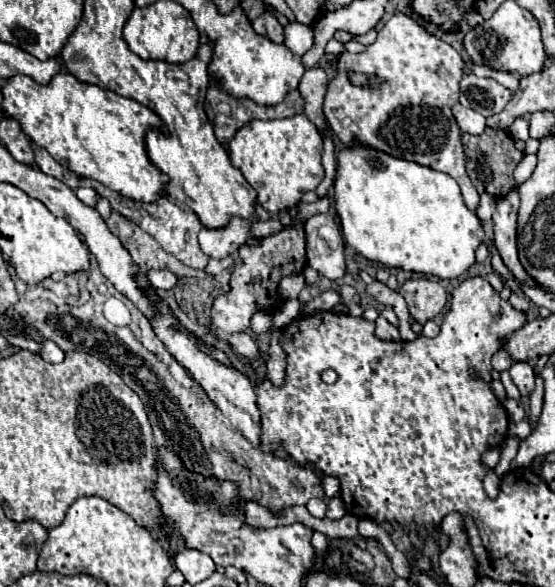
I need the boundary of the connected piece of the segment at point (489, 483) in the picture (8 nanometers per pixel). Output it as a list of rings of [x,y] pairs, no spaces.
[[[488,470],[486,478],[484,478],[484,490],[486,490],[486,494],[490,494],[490,498],[494,498],[498,494],[498,486],[500,486],[500,478],[496,476],[494,470]]]

